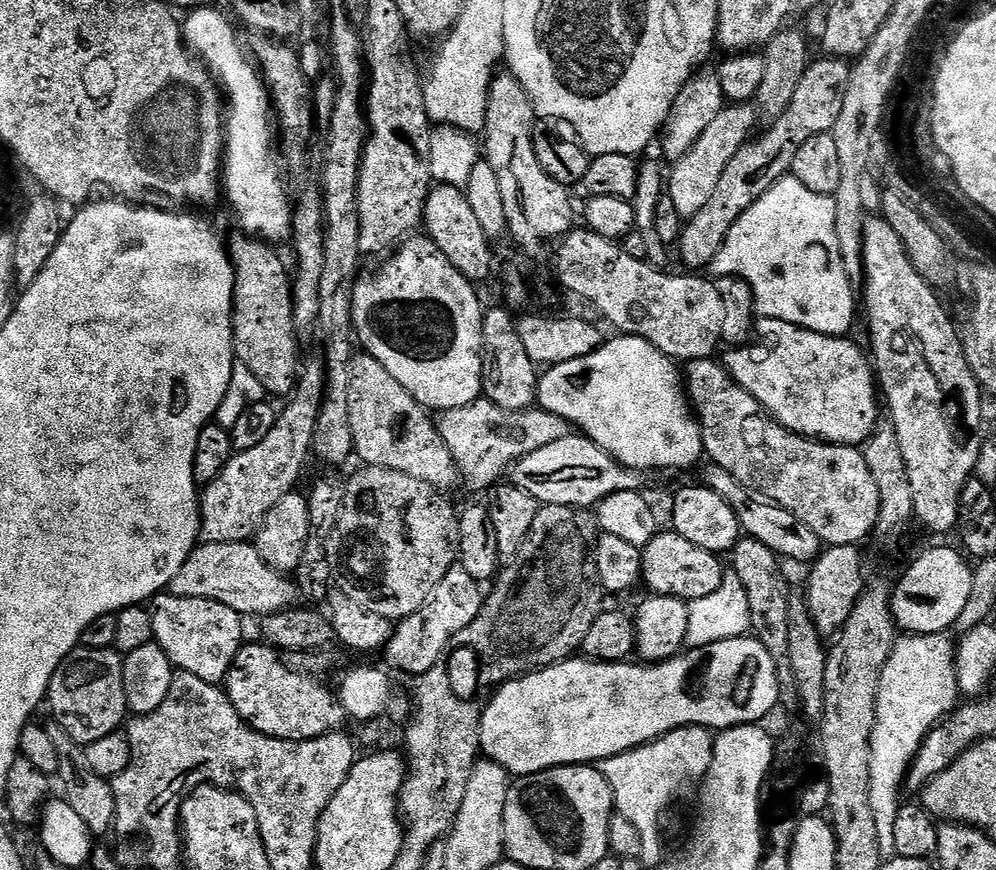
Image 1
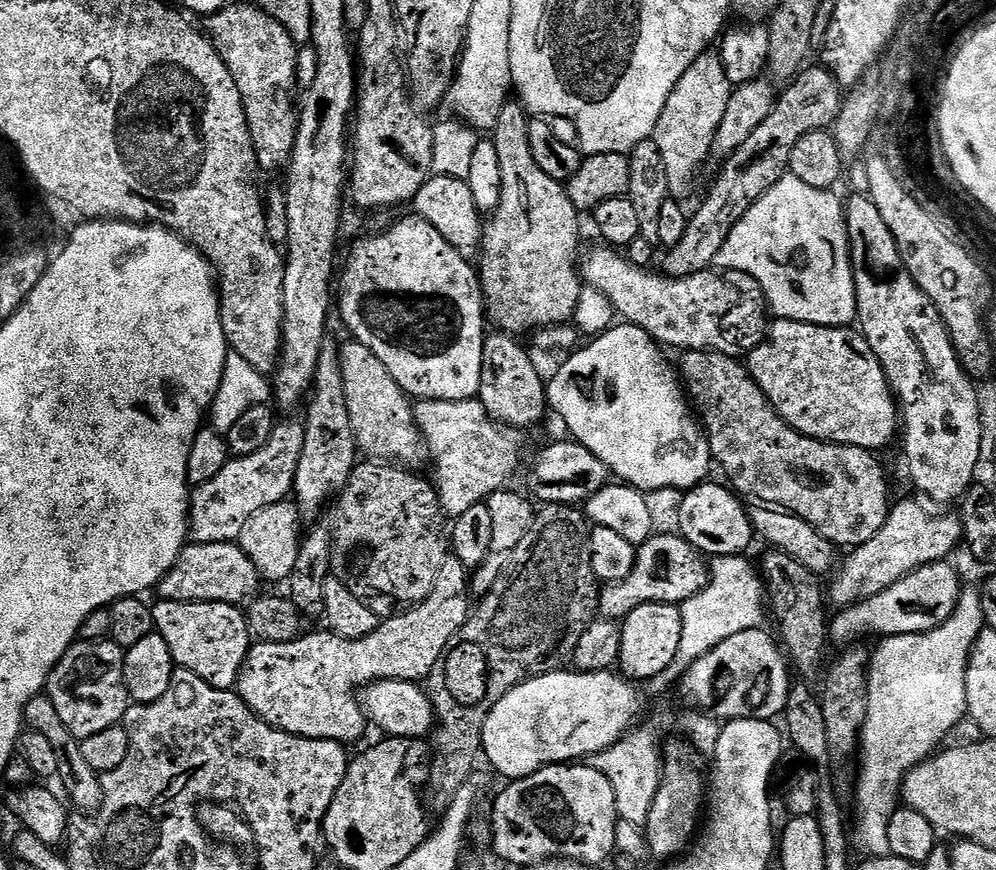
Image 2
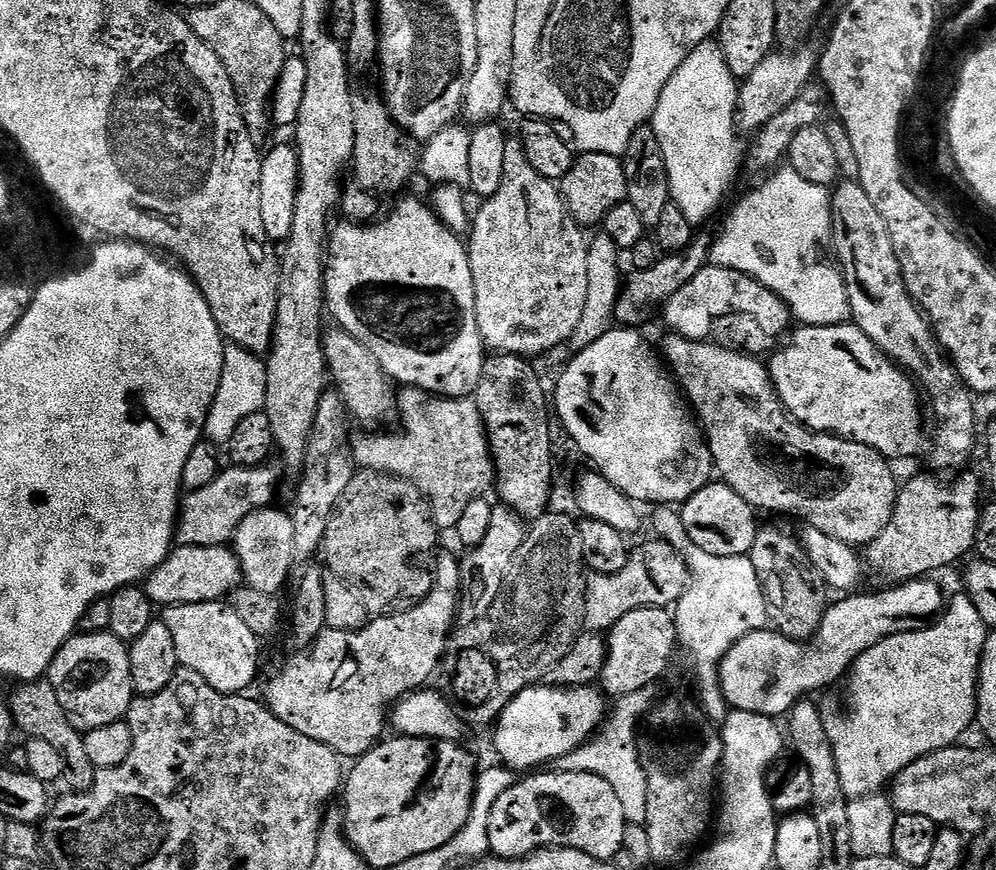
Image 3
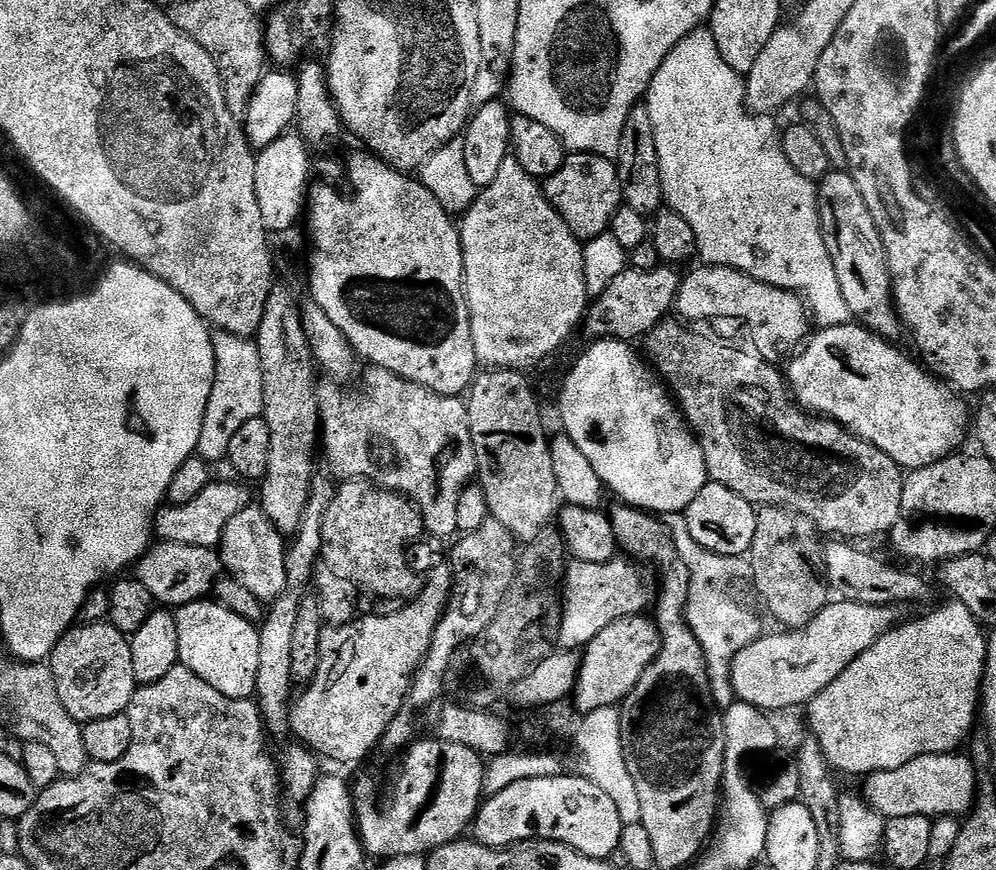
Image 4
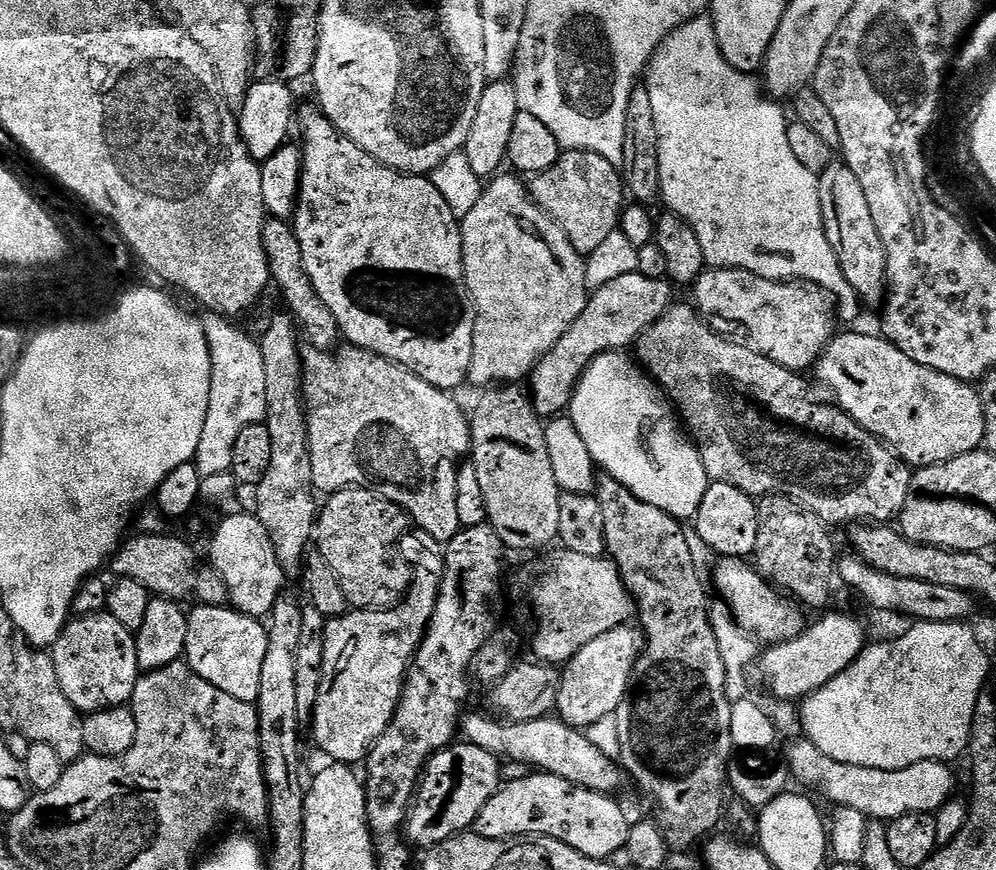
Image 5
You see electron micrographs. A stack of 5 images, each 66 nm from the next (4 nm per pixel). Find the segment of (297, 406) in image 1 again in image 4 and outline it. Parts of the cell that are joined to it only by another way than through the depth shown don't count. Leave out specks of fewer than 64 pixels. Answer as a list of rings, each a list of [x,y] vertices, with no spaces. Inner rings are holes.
[[[213,482],[208,484],[206,490],[202,490],[202,494],[198,494],[198,498],[193,498],[191,502],[161,507],[160,511],[156,513],[155,539],[178,546],[219,549],[222,534],[226,530],[226,526],[230,526],[230,518],[234,518],[234,514],[238,514],[250,504],[248,492],[244,489],[247,487],[243,483],[235,483]]]

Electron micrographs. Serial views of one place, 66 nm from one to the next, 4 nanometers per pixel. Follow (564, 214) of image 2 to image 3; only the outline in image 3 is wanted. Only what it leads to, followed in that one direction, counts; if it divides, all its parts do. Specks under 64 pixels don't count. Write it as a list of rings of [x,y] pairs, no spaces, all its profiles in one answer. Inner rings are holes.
[[[509,138],[506,142],[506,154],[502,157],[502,186],[494,195],[487,197],[480,209],[475,209],[471,217],[470,231],[466,236],[468,261],[470,262],[470,274],[474,278],[474,306],[476,307],[476,321],[480,337],[484,339],[485,349],[496,354],[506,356],[522,356],[533,358],[541,356],[552,349],[559,349],[567,345],[568,340],[578,325],[579,319],[583,318],[584,307],[587,304],[587,252],[589,241],[584,238],[585,229],[577,224],[574,217],[568,213],[568,207],[564,204],[564,198],[560,194],[559,187],[553,181],[547,180],[526,158],[526,150],[521,146],[519,139]]]

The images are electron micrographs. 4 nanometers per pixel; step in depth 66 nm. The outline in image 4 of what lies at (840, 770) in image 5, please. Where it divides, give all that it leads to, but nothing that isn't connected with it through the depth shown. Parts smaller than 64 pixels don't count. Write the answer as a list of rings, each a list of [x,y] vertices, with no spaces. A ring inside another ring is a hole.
[[[959,751],[942,754],[926,754],[922,758],[914,758],[914,762],[906,762],[906,766],[891,768],[885,772],[873,772],[863,781],[864,800],[885,821],[894,818],[911,818],[914,814],[939,818],[942,816],[967,817],[976,802],[976,781],[978,769],[967,755],[960,756]]]

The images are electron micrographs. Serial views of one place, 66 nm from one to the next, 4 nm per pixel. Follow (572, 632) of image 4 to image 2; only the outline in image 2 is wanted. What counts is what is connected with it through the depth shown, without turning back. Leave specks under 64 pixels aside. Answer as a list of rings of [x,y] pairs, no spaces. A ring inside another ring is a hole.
[[[653,534],[636,549],[634,570],[617,584],[604,584],[600,590],[598,612],[601,617],[623,621],[638,606],[647,604],[685,604],[708,584],[708,564],[683,536],[659,536]]]

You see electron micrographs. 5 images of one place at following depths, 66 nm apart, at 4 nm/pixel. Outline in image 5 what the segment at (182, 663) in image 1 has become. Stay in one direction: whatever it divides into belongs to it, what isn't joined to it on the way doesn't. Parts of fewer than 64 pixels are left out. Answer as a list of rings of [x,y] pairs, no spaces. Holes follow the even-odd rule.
[[[201,604],[188,612],[188,629],[183,659],[210,686],[238,698],[238,702],[255,704],[262,678],[262,661],[266,659],[268,629],[257,617],[247,616],[231,606]]]

